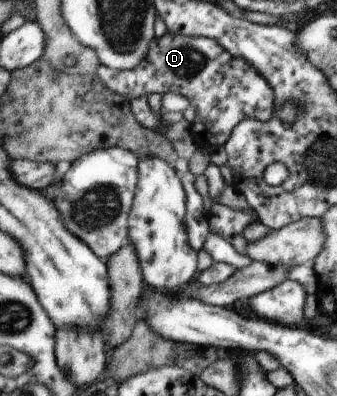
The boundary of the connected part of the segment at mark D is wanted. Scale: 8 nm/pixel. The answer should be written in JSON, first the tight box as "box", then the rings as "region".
{"box":[95,31,273,153],"region":[[[168,31],[146,53],[144,60],[131,71],[117,71],[100,65],[95,72],[106,92],[130,101],[151,94],[178,93],[194,111],[189,136],[197,149],[213,153],[224,145],[234,127],[243,120],[266,122],[273,118],[273,89],[242,58],[230,55],[216,41],[204,37],[181,37]]]}

